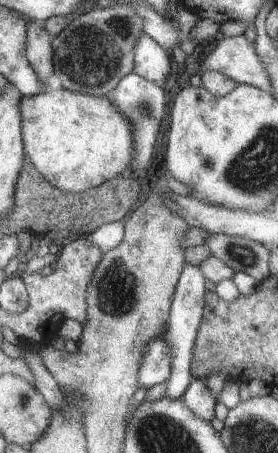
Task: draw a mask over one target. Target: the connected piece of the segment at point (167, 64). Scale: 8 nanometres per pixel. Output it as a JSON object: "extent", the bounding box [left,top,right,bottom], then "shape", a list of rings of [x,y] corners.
{"extent":[133,34,171,86],"shape":[[[141,34],[133,52],[136,62],[133,73],[143,76],[149,82],[163,86],[163,82],[167,80],[171,72],[171,58],[165,51],[153,38]]]}

